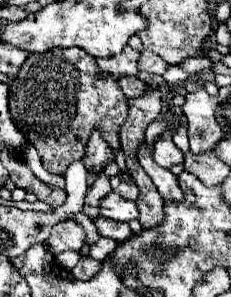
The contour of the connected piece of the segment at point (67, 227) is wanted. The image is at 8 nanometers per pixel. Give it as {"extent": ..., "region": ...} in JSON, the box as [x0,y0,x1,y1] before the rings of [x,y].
{"extent":[43,219,85,255],"region":[[[69,219],[69,221],[55,225],[51,229],[49,239],[43,245],[51,255],[57,255],[57,253],[63,253],[63,251],[69,251],[69,249],[79,251],[83,247],[83,243],[85,243],[83,227]]]}

